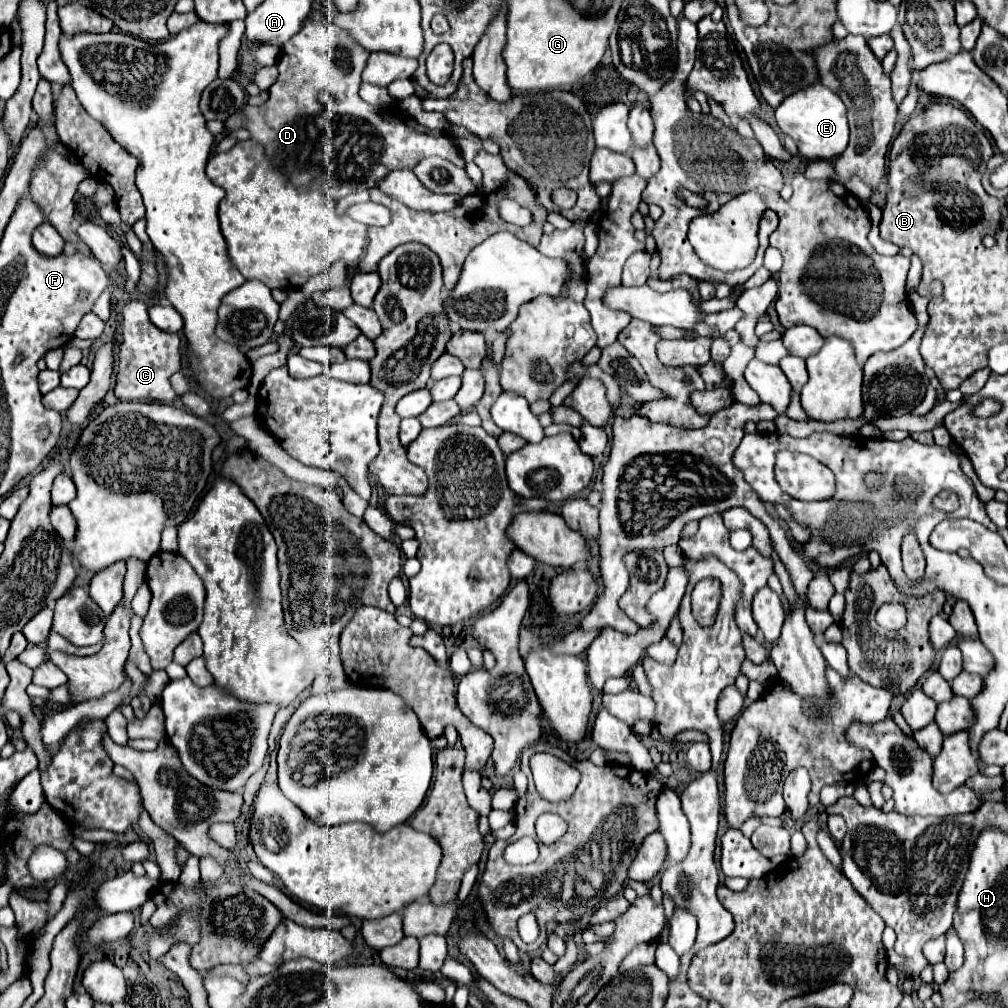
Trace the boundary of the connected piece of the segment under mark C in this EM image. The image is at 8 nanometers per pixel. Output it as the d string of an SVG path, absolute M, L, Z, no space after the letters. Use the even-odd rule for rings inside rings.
M129 300L123 306L121 320L121 346L119 346L119 370L115 396L123 402L165 402L171 404L177 394L171 386L171 376L181 372L181 338L155 328L147 316L147 306L141 300Z

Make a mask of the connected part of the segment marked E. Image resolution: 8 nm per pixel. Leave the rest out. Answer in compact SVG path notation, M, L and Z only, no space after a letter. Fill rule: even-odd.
M815 82L787 96L775 110L775 118L781 132L789 134L795 140L799 154L809 160L833 160L847 148L849 142L847 108L843 100L839 100L839 96L825 88L821 82Z

